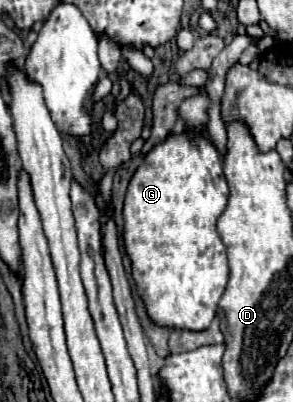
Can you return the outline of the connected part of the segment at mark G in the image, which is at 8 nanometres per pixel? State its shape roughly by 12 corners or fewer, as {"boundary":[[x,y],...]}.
{"boundary":[[145,155],[123,245],[153,325],[211,325],[229,277],[221,155]]}

